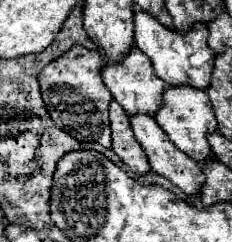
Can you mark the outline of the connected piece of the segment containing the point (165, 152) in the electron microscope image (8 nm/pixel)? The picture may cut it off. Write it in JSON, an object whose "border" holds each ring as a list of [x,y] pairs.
{"border":[[[130,115],[130,125],[132,125],[132,131],[138,139],[138,143],[144,147],[146,155],[148,155],[148,161],[150,161],[150,167],[164,175],[166,179],[170,179],[176,187],[180,187],[184,193],[188,195],[194,195],[198,193],[198,189],[202,187],[204,183],[204,175],[202,175],[202,169],[196,161],[190,159],[190,155],[186,155],[184,151],[180,151],[170,139],[168,135],[164,133],[164,129],[160,129],[160,125],[154,121],[152,115]]]}

